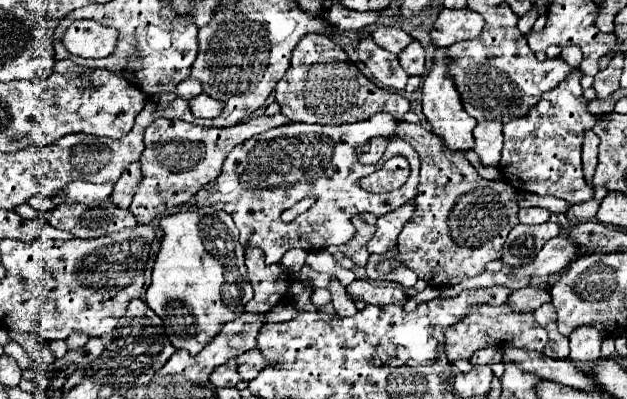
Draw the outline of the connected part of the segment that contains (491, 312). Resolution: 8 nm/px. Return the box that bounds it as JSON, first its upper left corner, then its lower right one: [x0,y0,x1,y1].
[446,305,548,361]

